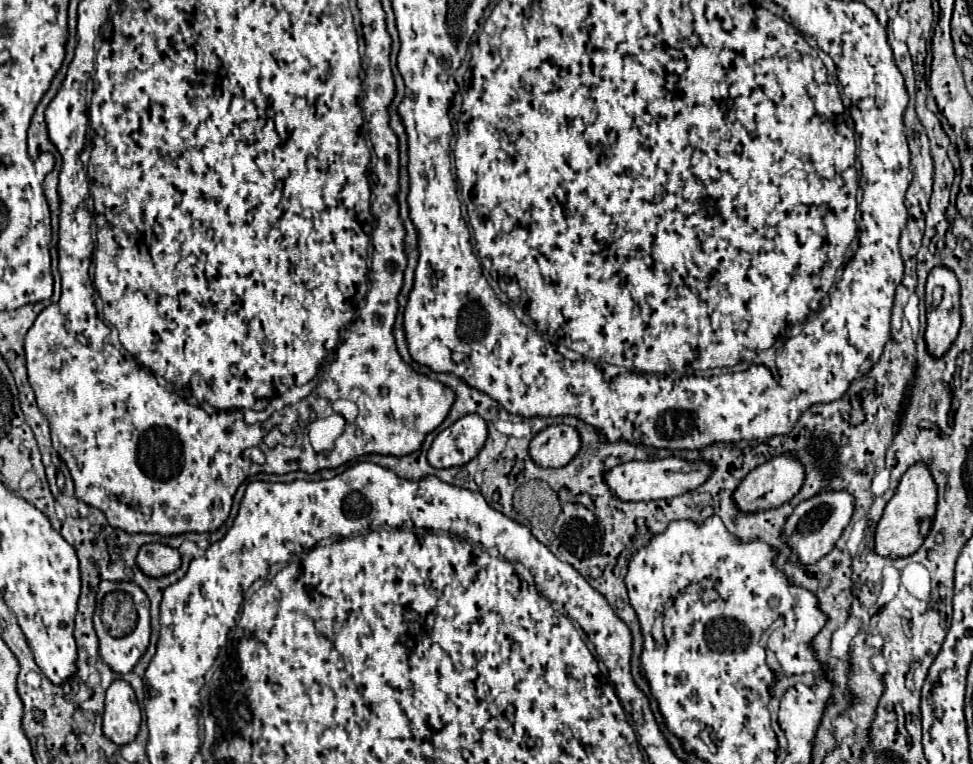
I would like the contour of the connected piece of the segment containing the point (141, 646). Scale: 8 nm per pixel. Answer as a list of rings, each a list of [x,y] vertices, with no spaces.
[[[102,582],[94,614],[94,630],[100,640],[100,656],[112,672],[128,674],[150,644],[150,602],[132,582]]]

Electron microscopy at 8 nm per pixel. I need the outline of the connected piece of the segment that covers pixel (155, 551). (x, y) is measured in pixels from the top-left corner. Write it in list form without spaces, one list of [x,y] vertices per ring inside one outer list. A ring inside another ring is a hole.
[[[146,544],[140,548],[136,564],[146,576],[160,578],[180,568],[180,552],[164,544]]]

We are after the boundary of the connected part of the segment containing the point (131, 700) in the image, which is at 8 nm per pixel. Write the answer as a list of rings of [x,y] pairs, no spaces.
[[[114,680],[106,692],[104,710],[104,736],[116,746],[130,744],[140,728],[142,714],[134,690],[124,680]]]

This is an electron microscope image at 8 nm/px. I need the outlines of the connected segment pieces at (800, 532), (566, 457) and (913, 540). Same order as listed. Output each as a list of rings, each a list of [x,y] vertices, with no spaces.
[[[826,488],[816,496],[804,500],[802,504],[798,504],[796,510],[792,512],[792,518],[788,518],[784,526],[784,538],[792,546],[792,550],[796,550],[796,558],[804,564],[812,564],[818,562],[824,554],[828,554],[842,536],[842,530],[850,524],[854,508],[856,498],[850,492],[832,488]]]
[[[556,424],[538,432],[530,442],[530,456],[544,468],[566,466],[580,450],[580,434],[574,426]]]
[[[916,462],[906,470],[906,474],[902,476],[896,488],[896,494],[884,508],[884,514],[876,526],[876,552],[888,558],[914,554],[922,546],[924,538],[932,528],[934,516],[936,516],[936,500],[938,500],[938,488],[930,474],[928,464]]]

